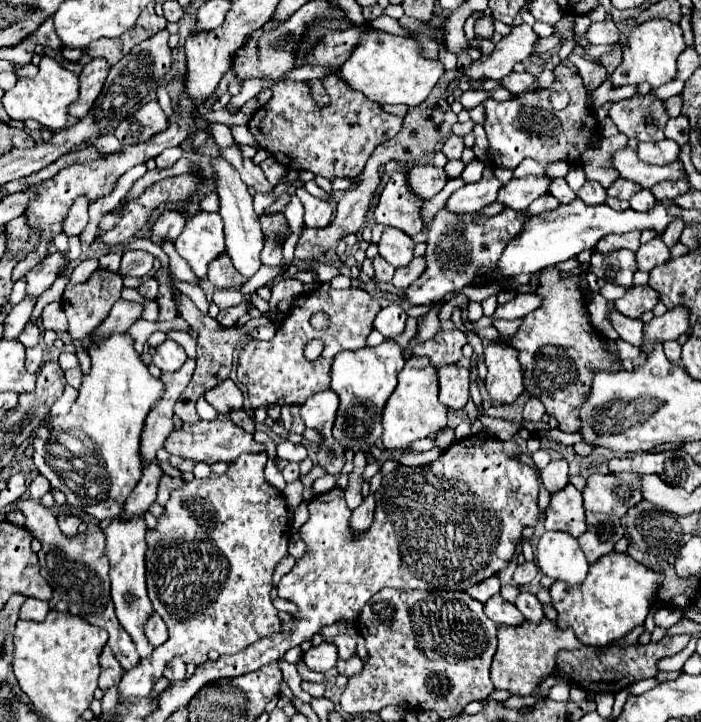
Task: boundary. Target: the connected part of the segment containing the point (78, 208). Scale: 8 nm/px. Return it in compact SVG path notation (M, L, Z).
M79 197L73 205L71 205L71 209L69 209L69 215L67 215L67 219L65 219L65 235L67 237L73 237L73 235L81 235L83 233L83 229L85 229L85 225L87 225L87 221L89 221L89 215L87 215L87 207L89 207L89 203L87 203L87 199L85 197Z

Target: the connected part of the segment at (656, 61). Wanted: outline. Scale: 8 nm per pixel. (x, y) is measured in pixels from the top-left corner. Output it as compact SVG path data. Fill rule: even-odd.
M649 19L637 27L633 27L627 33L627 39L623 43L623 61L621 65L611 73L611 85L621 87L621 85L639 85L647 81L653 89L659 85L669 83L677 75L677 57L683 53L685 41L681 27L677 23L671 23L669 19Z

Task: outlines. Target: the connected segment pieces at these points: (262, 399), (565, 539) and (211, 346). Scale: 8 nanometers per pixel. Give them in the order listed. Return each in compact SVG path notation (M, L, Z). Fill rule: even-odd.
M351 287L351 289L311 289L301 293L293 303L289 313L279 321L275 337L271 341L251 339L243 345L239 353L237 379L245 385L249 395L249 409L255 411L267 405L303 405L311 395L325 391L331 383L331 363L339 351L345 349L361 349L365 347L367 335L373 331L373 319L379 313L381 303L373 299L367 291ZM323 311L329 315L329 325L325 329L315 329L311 325L311 317ZM311 339L325 341L325 351L317 361L307 361L303 357L303 347Z
M549 531L541 535L535 551L535 561L543 575L567 585L581 585L589 569L577 539L561 531Z
M177 293L177 295L173 295L173 301L175 301L175 307L177 307L177 313L189 323L189 327L193 327L199 333L199 337L197 337L197 369L195 369L187 389L181 393L181 397L175 403L175 415L181 421L191 423L191 421L199 421L199 415L195 411L197 397L201 397L207 389L213 389L215 385L219 385L221 381L225 381L229 377L229 371L231 371L231 365L233 365L233 351L237 349L237 343L245 341L253 327L267 325L271 320L270 314L266 312L260 318L250 319L247 325L241 327L241 329L235 329L235 327L225 329L215 319L211 319L209 315L203 315L187 295Z

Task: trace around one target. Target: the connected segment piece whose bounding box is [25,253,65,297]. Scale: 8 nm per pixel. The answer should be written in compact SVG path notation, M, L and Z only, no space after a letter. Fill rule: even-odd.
M53 253L53 255L47 255L39 265L35 265L35 269L31 269L25 275L25 283L27 283L25 297L39 297L45 289L49 289L51 283L57 279L57 271L61 269L63 263L65 263L65 257L59 253Z

